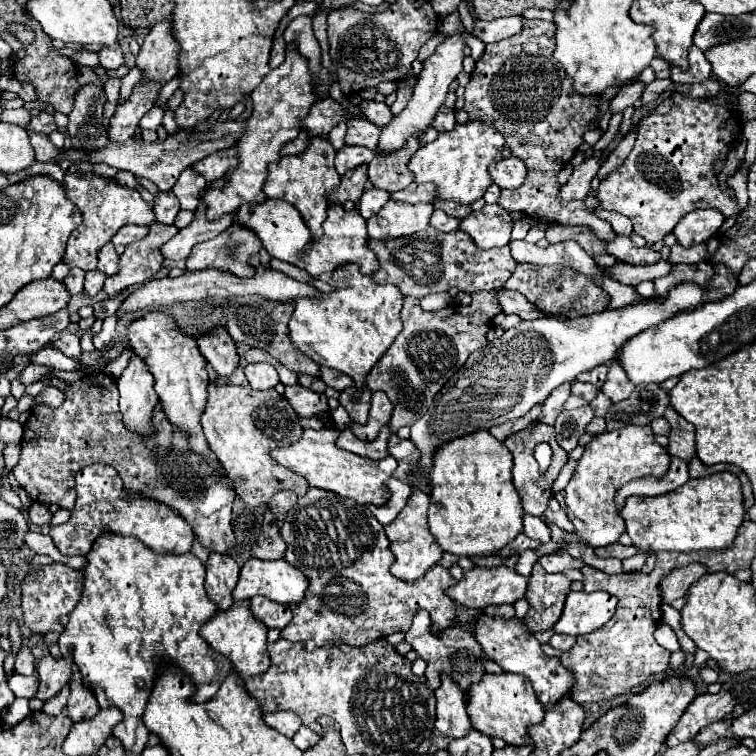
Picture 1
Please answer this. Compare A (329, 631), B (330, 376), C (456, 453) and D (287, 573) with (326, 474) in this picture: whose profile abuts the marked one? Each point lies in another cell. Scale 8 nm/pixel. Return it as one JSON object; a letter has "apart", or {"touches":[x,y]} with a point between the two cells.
{"A":{"touches":[339,494]},"B":"apart","C":"apart","D":"apart"}

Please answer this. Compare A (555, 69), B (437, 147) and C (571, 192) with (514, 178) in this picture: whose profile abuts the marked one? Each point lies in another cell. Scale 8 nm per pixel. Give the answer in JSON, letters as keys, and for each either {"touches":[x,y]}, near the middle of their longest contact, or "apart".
{"A":{"touches":[525,175]},"B":{"touches":[488,170]},"C":"apart"}

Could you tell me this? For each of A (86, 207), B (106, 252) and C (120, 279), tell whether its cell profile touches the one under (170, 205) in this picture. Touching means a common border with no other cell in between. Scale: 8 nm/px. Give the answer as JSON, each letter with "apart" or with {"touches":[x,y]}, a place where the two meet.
{"A":{"touches":[154,214]},"B":"apart","C":{"touches":[165,223]}}

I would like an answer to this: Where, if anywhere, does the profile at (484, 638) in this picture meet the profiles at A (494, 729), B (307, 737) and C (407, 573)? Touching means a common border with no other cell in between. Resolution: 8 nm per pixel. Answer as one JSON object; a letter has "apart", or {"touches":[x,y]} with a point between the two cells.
{"A":{"touches":[531,684]},"B":"apart","C":"apart"}

